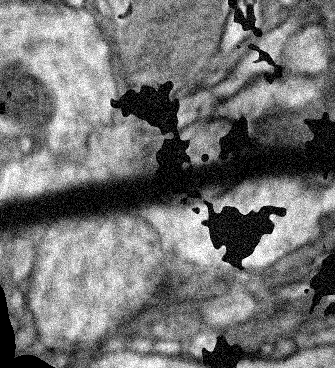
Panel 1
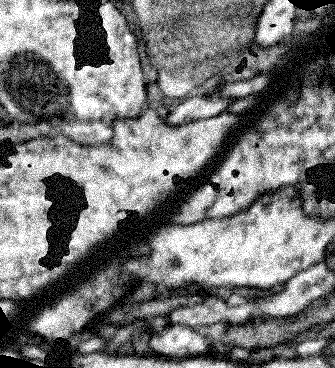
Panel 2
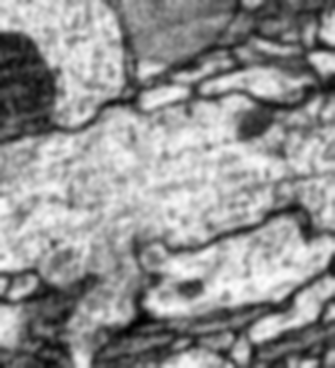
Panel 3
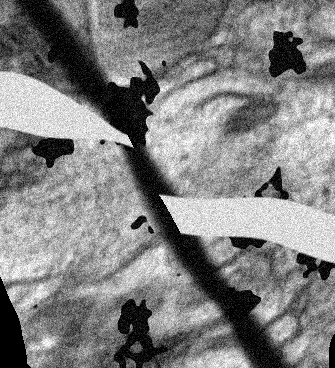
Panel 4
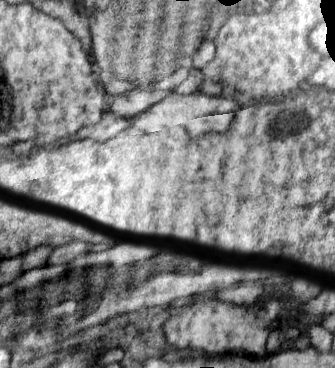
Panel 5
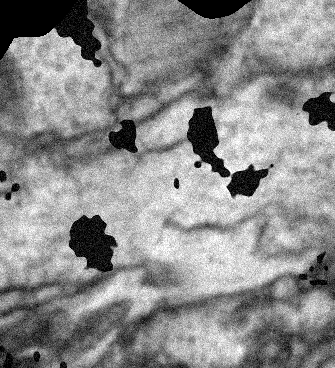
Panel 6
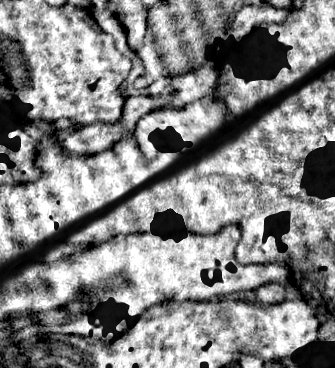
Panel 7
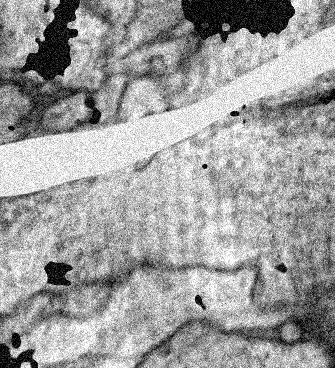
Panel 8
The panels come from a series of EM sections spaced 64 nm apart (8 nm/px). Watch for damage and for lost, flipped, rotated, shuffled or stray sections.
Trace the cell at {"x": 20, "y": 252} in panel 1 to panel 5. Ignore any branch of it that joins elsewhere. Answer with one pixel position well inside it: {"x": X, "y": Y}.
{"x": 63, "y": 255}

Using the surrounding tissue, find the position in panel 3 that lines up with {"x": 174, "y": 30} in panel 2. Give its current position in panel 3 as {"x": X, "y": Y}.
{"x": 156, "y": 10}

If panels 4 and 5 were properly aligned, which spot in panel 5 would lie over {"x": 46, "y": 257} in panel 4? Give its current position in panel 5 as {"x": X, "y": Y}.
{"x": 57, "y": 225}

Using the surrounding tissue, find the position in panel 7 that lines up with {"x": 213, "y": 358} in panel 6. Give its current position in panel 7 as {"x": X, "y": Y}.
{"x": 194, "y": 363}

